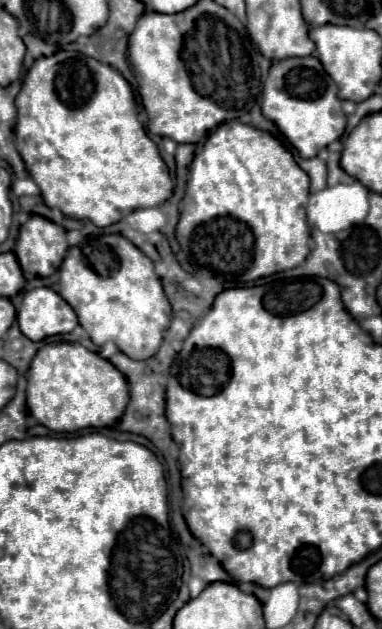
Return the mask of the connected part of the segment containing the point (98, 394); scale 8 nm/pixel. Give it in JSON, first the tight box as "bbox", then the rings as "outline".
{"bbox":[27,344,129,432],"outline":[[[45,344],[27,372],[27,408],[39,424],[55,432],[77,432],[83,428],[113,426],[129,398],[125,376],[105,358],[81,344]]]}

